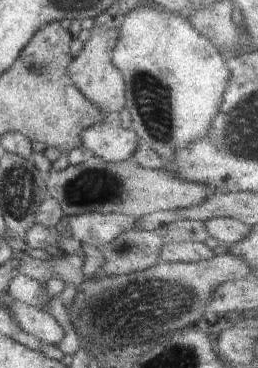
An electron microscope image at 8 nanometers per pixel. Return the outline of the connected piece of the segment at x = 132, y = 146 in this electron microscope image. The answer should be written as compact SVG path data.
M111 119L90 126L80 134L80 146L108 161L125 161L139 146L138 134Z

